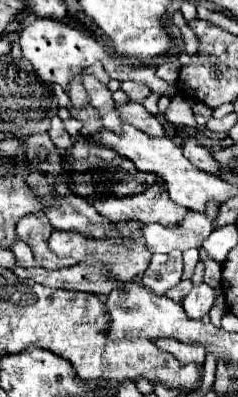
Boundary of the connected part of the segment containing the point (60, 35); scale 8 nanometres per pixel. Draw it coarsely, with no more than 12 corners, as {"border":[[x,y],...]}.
{"border":[[52,18],[20,32],[22,56],[48,84],[68,84],[100,62],[110,78],[176,86],[154,66],[112,56],[88,32]]}

